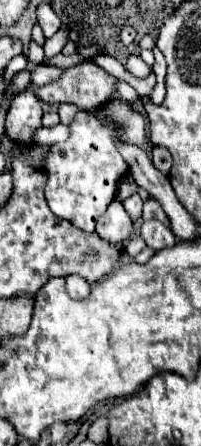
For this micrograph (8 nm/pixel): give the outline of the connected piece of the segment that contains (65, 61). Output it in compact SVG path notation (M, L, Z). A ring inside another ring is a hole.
M78 52L70 56L65 56L62 53L59 53L54 57L50 58L49 60L46 60L46 65L50 67L59 67L59 68L66 69L75 66L76 64L83 62L85 60L87 59L84 58Z

